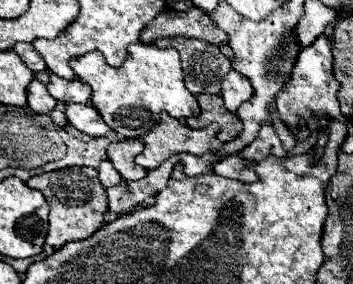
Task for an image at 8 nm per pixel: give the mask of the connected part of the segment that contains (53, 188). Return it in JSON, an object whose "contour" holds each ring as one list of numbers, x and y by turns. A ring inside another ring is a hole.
{"contour":[[64,168,48,174,34,176,26,182,30,188,40,190,50,206,50,228,46,236,46,246,52,250,62,248,66,242,86,240,104,224,104,214,108,210,106,190,98,180,96,168]]}

